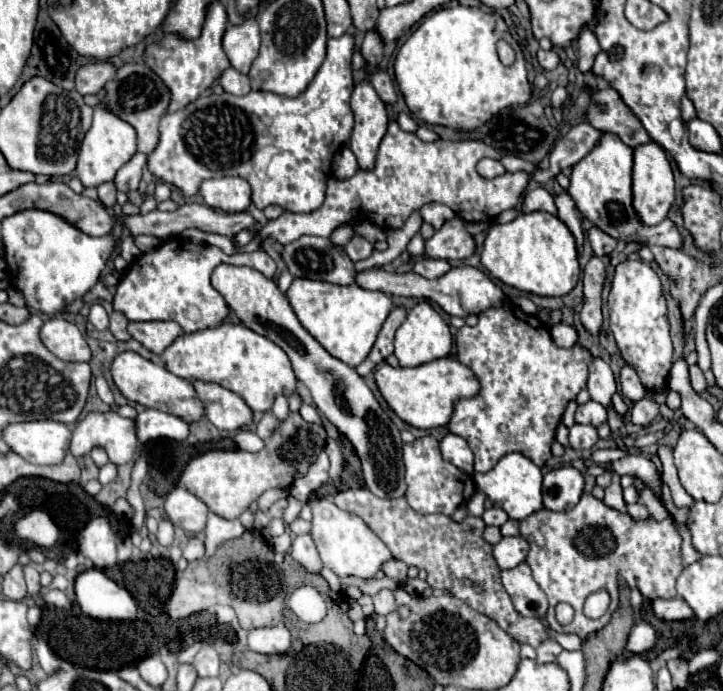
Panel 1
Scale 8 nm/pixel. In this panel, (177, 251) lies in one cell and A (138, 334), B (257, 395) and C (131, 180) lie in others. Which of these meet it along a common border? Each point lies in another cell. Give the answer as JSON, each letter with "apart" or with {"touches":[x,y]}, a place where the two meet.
{"A":{"touches":[161,320]},"B":{"touches":[203,329]},"C":"apart"}

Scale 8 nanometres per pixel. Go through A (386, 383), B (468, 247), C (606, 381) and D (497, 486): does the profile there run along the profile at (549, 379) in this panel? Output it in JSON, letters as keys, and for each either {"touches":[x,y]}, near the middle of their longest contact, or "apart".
{"A":{"touches":[464,397]},"B":"apart","C":{"touches":[588,372]},"D":{"touches":[510,453]}}

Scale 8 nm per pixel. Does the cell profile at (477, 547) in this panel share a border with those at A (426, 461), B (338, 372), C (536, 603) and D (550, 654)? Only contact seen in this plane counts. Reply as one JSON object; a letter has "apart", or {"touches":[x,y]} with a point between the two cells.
{"A":{"touches":[424,513]},"B":{"touches":[382,497]},"C":{"touches":[511,600]},"D":{"touches":[541,642]}}

